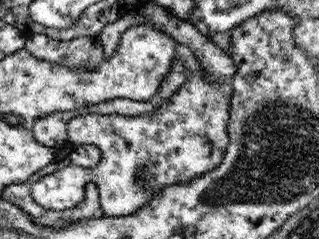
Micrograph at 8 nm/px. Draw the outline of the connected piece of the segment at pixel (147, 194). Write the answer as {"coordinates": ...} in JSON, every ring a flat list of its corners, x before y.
{"coordinates":[[183,42,175,44,176,58,185,62,189,75,185,83,179,86,174,95,160,101,159,107,153,113,145,115,106,114,98,115,89,113,77,115,68,123,68,141,73,144,91,144,101,151,101,160,95,168,81,168,81,166,65,166,51,174,42,176,39,181,31,186,31,198,47,210,63,211,73,208,85,196,85,186,95,182,99,189,100,207,103,214,110,217,122,217,142,209,165,186,176,186,188,182,199,175,207,173,219,166,224,159,227,144,229,144,229,98,233,96,233,83,227,81,209,81,203,73,201,61,195,53]]}

